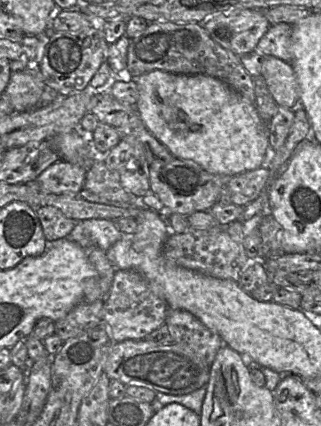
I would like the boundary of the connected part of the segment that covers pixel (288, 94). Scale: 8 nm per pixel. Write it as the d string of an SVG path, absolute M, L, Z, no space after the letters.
M264 56L262 76L279 106L291 109L299 102L299 85L291 63Z

